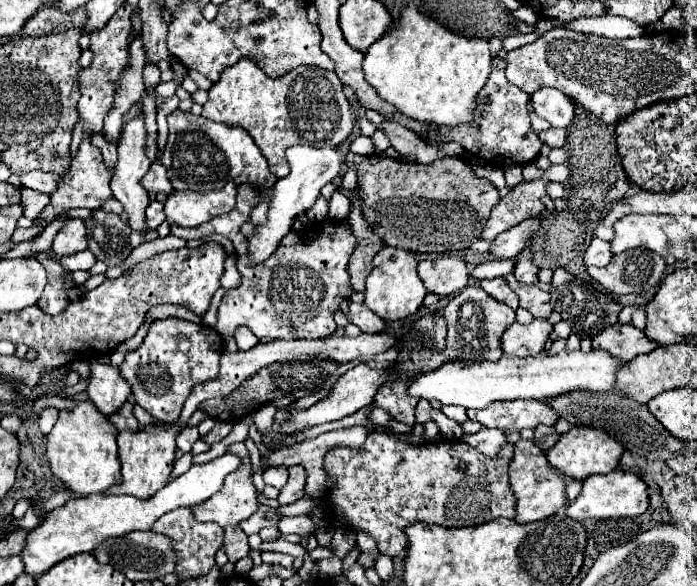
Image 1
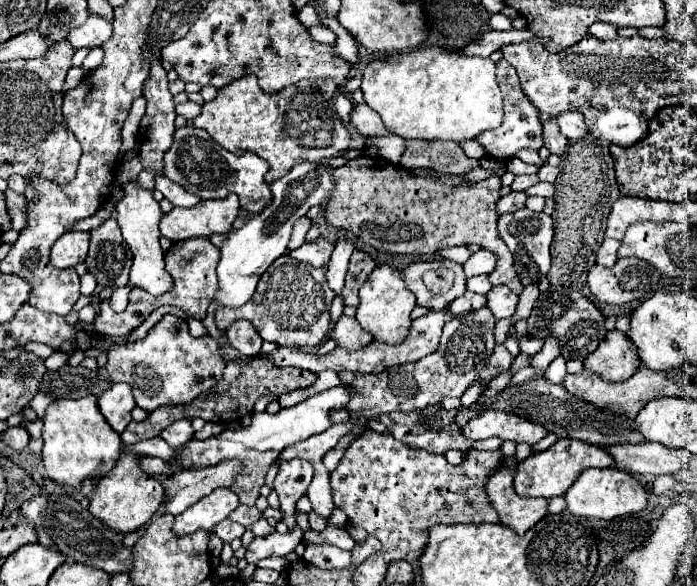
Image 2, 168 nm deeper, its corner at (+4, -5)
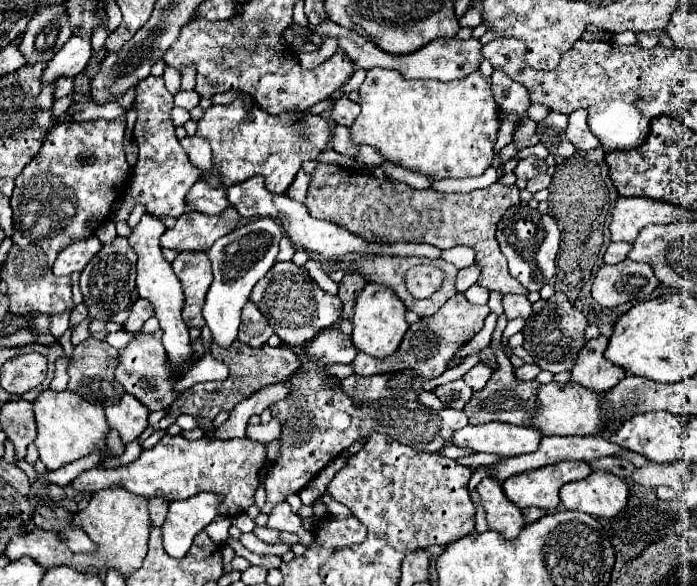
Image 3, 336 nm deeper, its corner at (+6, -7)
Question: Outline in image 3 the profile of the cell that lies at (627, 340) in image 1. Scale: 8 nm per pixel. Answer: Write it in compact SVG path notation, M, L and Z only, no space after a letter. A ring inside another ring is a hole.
M599 336L595 340L587 340L585 348L577 354L575 366L571 370L571 382L581 384L589 390L607 392L617 386L625 378L625 370L605 360L603 352L607 348L607 338Z

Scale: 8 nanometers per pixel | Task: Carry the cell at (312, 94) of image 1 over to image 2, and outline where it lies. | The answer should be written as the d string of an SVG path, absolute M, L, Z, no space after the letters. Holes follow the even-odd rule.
M245 74L221 88L215 100L205 102L193 126L207 130L215 142L231 152L249 150L267 160L269 184L285 176L297 158L319 162L349 148L349 132L337 116L333 102L323 98L315 80L301 80L275 94L267 94L253 74Z

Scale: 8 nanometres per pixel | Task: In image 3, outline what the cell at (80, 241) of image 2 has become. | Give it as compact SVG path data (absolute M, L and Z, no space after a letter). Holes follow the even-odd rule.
M91 236L87 240L79 240L71 246L67 246L55 260L53 266L53 274L57 276L71 276L73 272L81 272L85 268L85 264L89 264L89 260L101 250L101 242L97 240L97 236Z

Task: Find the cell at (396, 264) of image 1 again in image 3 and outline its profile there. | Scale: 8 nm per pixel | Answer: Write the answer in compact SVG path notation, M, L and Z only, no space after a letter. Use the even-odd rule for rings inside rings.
M365 284L365 288L359 292L359 296L355 298L351 322L353 322L353 334L351 334L353 346L359 352L365 352L373 358L391 356L399 348L409 328L405 320L405 306L401 304L401 300L389 288L379 284Z

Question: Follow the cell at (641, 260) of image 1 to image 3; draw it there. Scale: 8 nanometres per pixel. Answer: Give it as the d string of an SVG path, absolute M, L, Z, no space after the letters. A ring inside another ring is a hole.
M623 260L615 266L603 264L593 282L593 300L599 306L615 308L625 302L645 302L659 286L649 264Z

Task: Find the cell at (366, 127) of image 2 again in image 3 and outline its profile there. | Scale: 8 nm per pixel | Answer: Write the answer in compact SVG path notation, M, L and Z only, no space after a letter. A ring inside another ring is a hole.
M339 98L331 108L331 118L341 126L351 126L357 116L359 116L359 104L351 102L349 98Z

